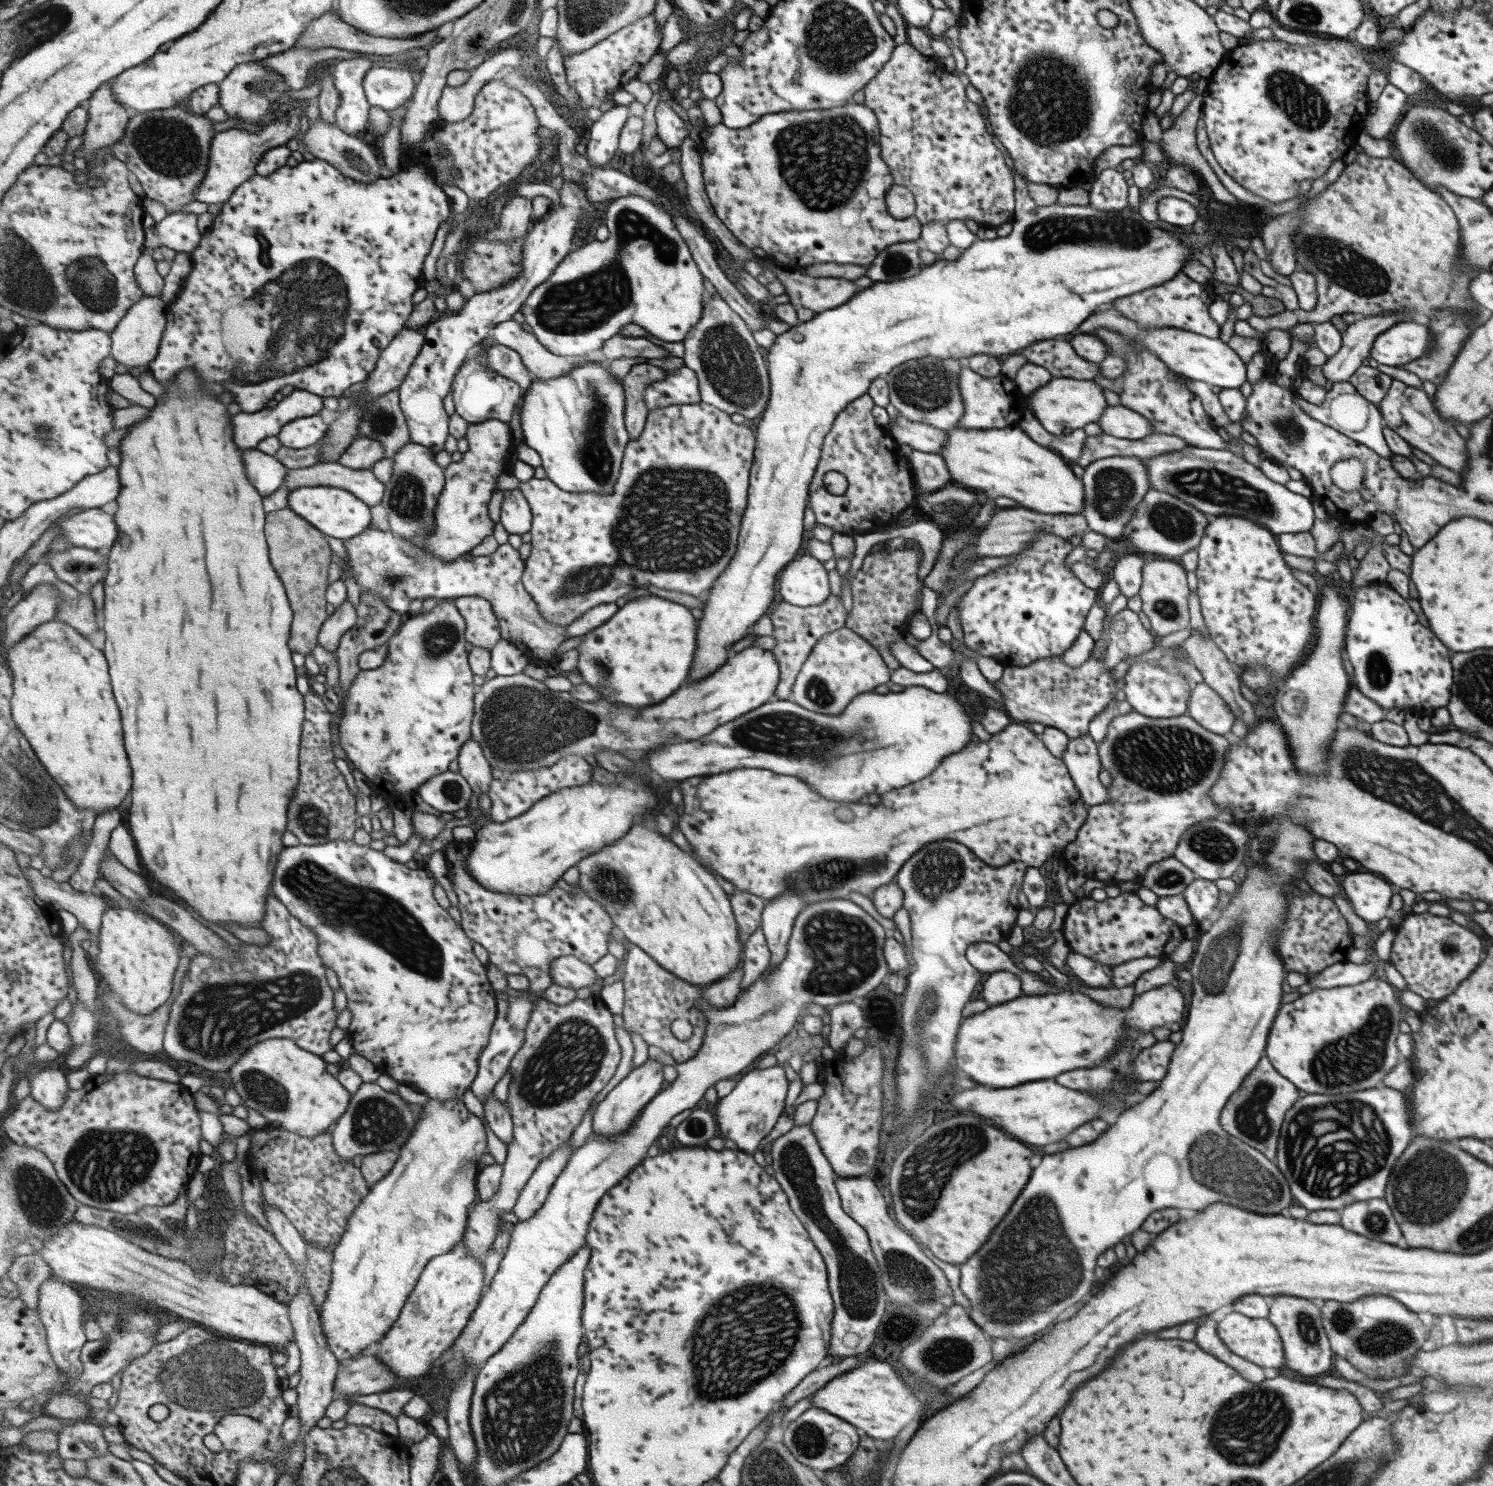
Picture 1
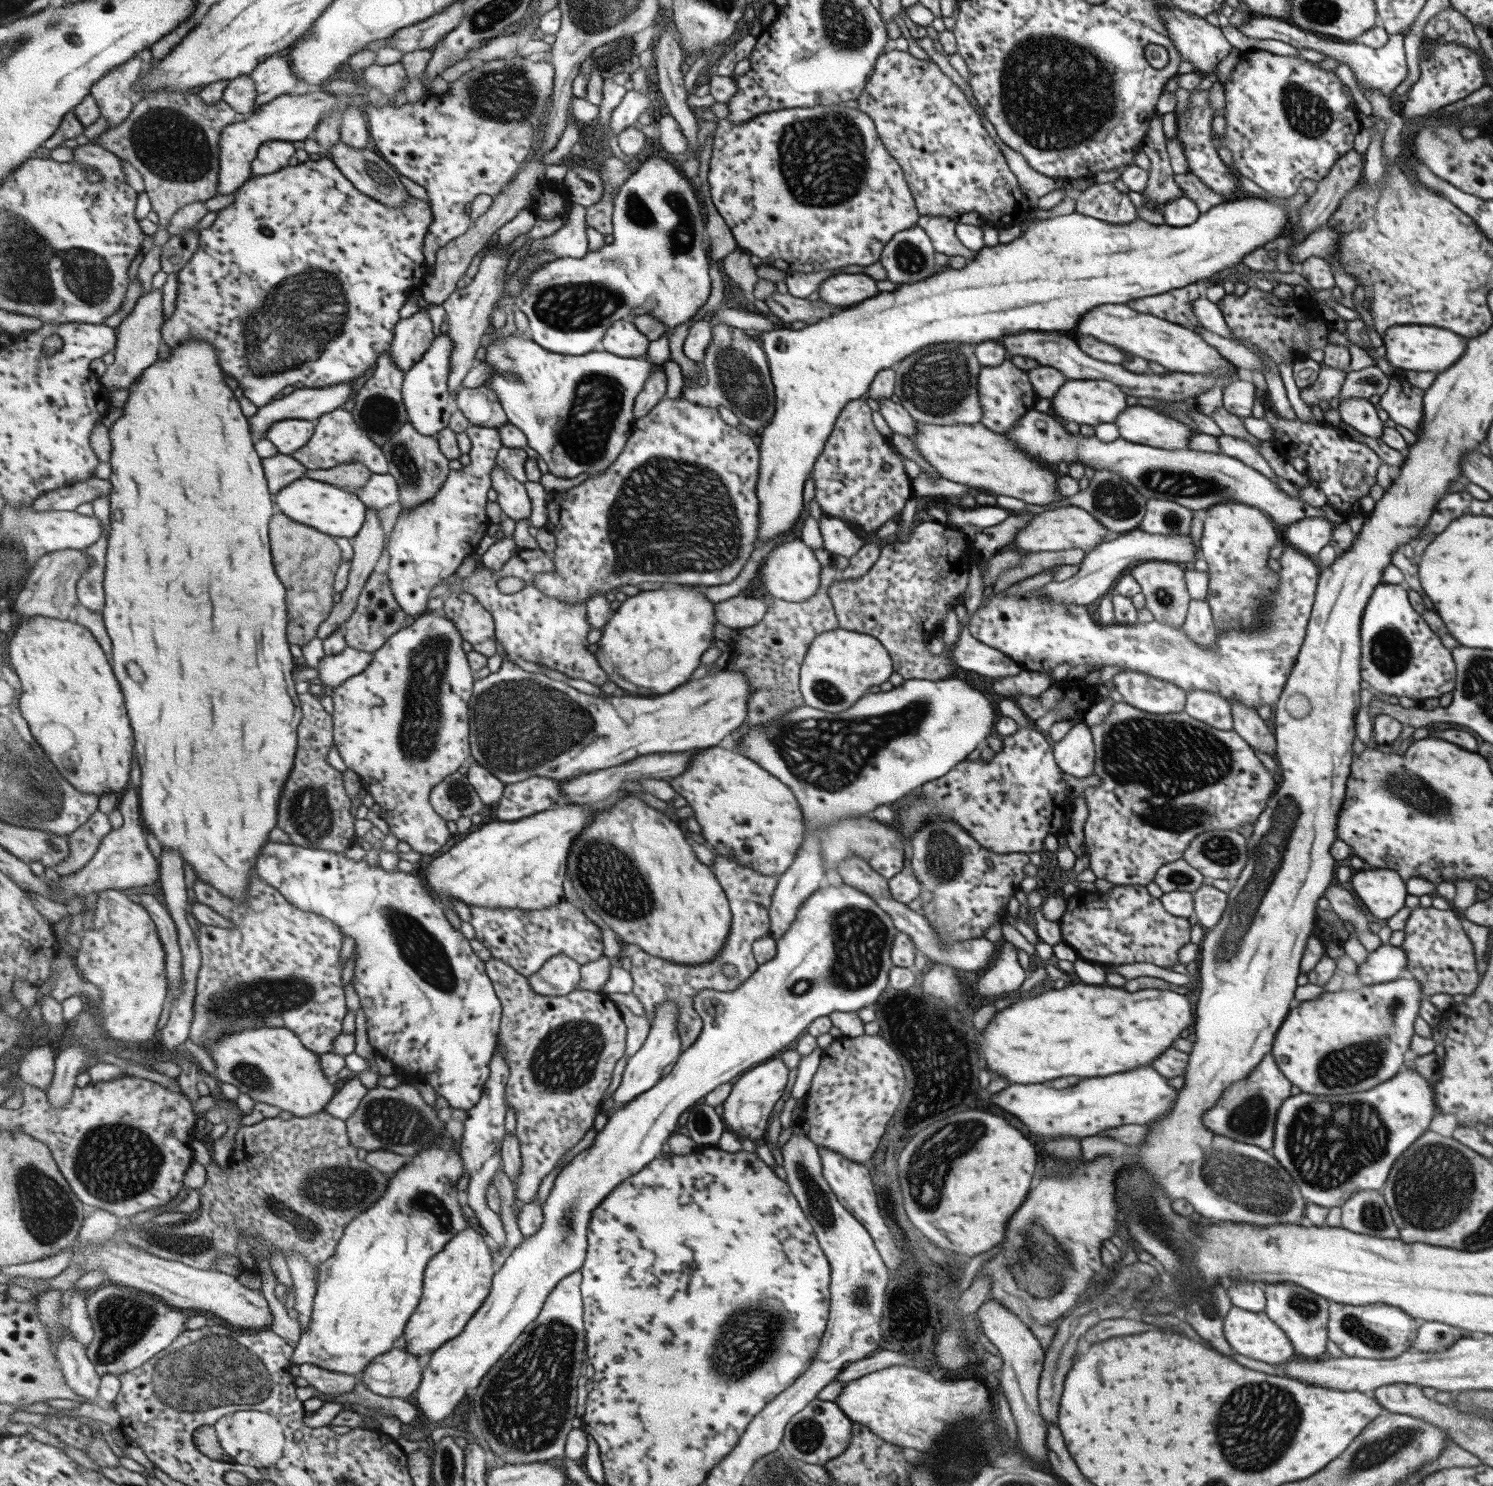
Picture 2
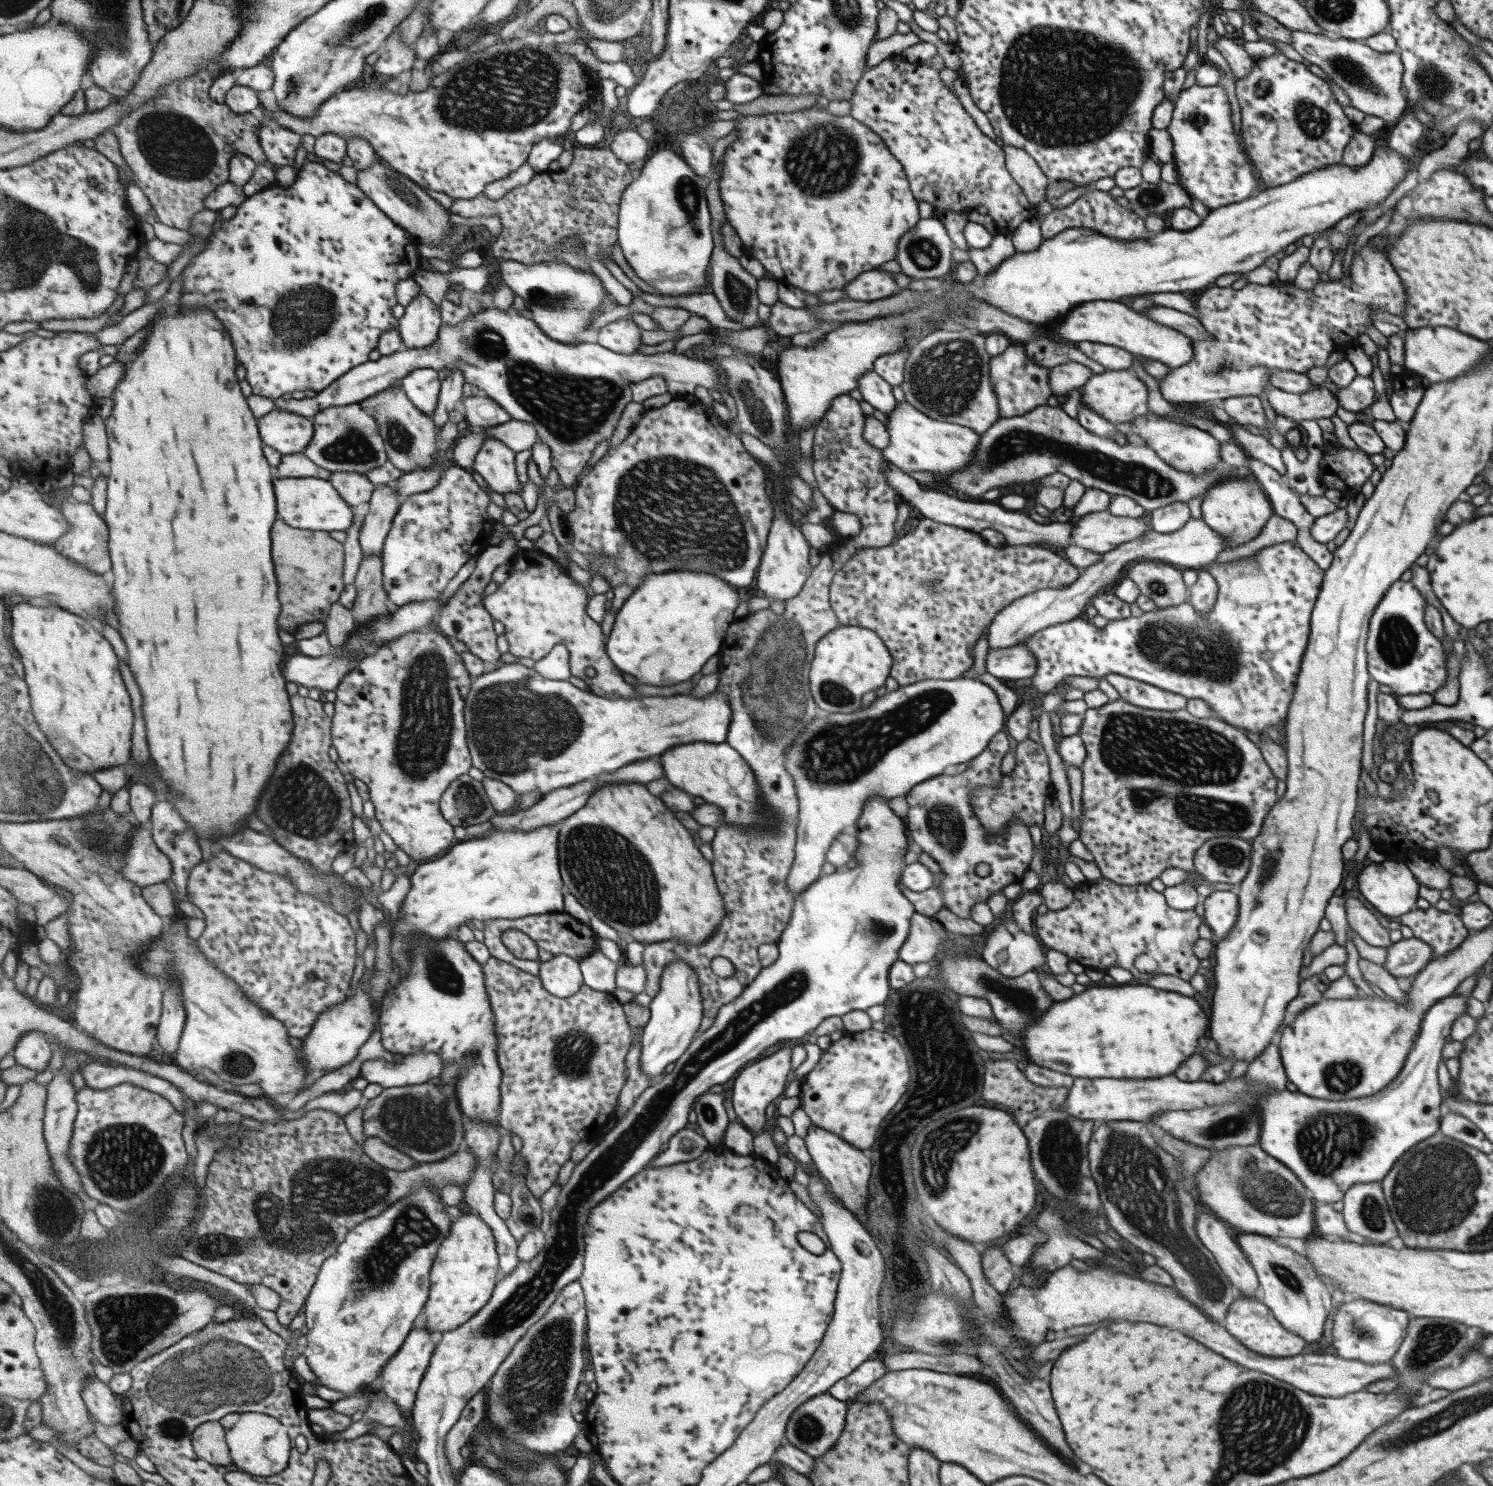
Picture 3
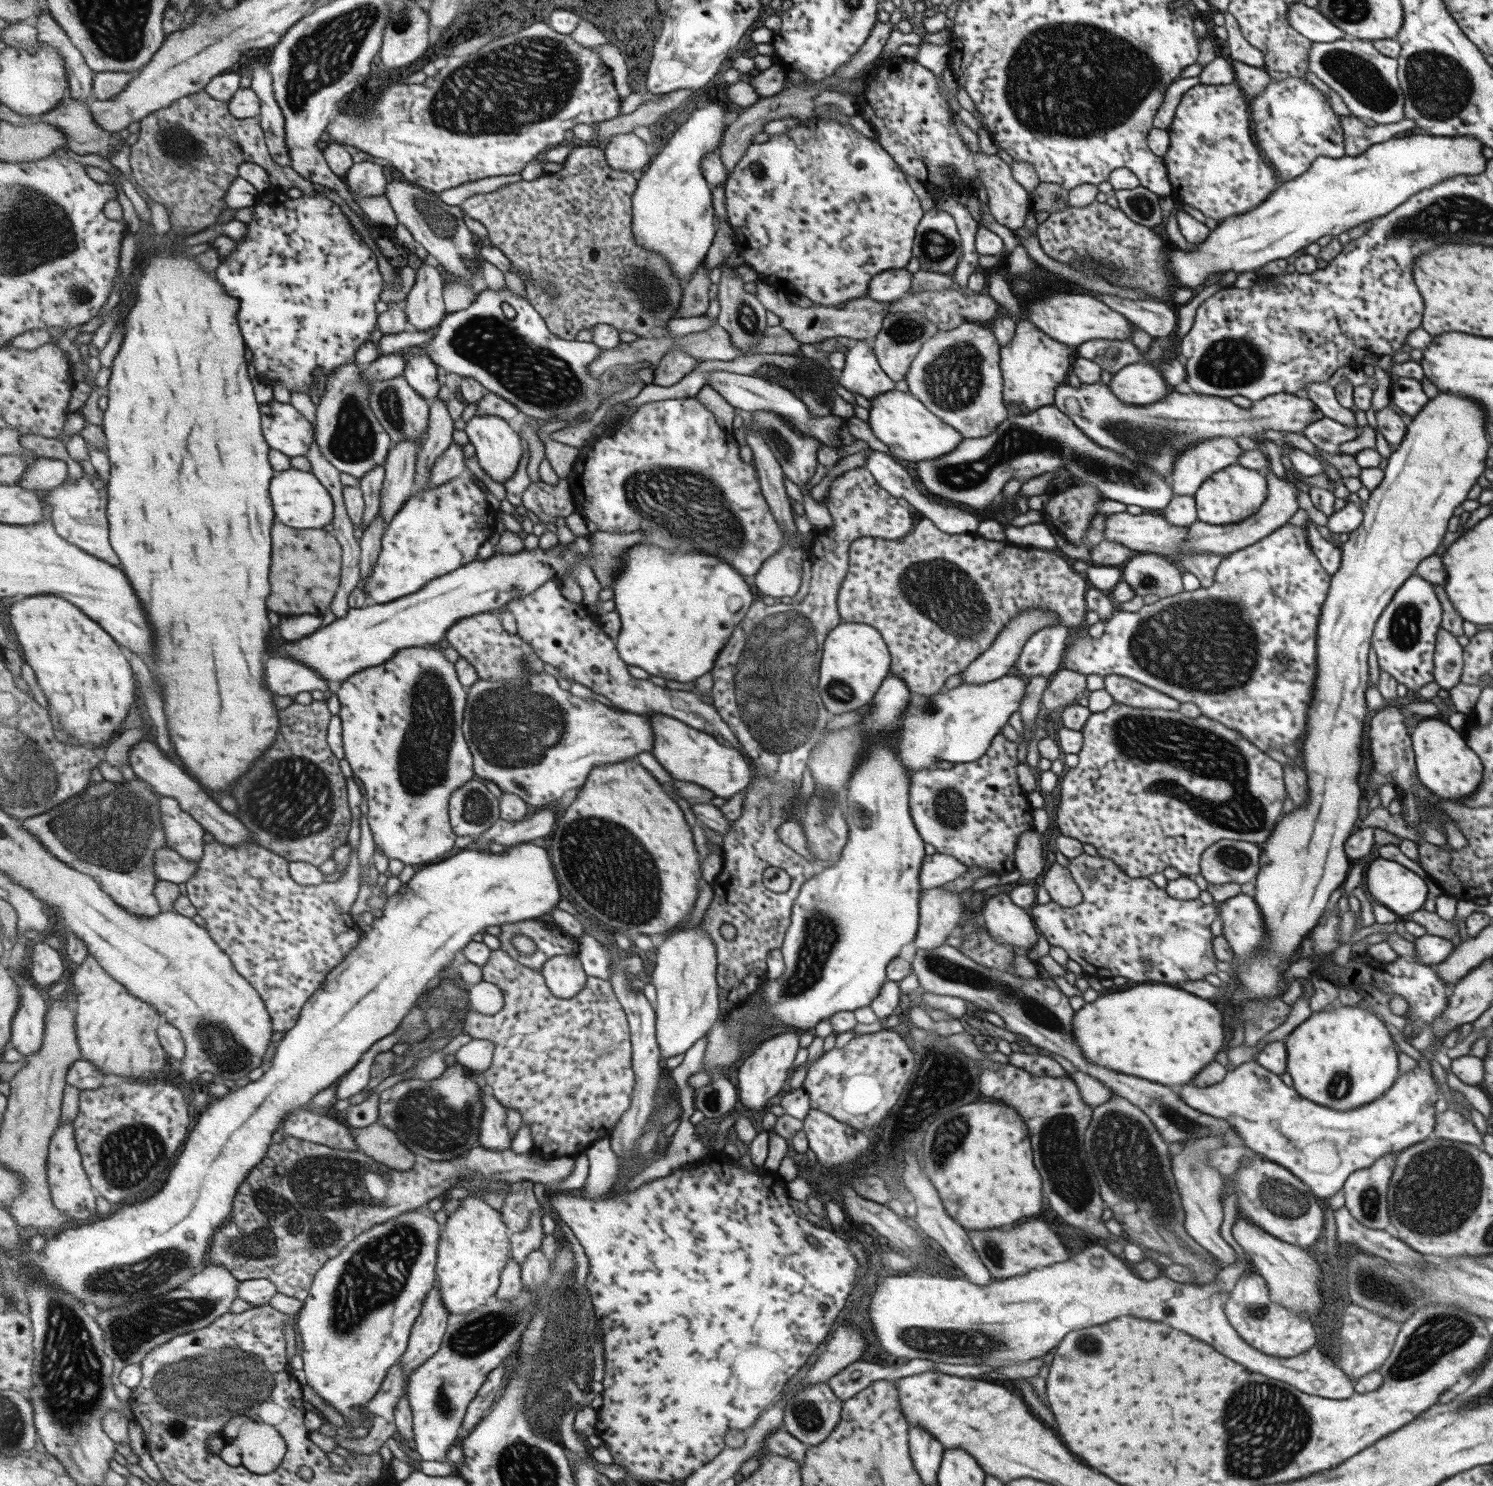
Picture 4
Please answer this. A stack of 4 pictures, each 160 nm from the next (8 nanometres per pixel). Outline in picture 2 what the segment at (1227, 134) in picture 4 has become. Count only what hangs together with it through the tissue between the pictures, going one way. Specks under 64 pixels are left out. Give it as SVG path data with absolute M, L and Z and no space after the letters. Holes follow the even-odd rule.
M1207 89L1190 93L1189 106L1185 108L1185 112L1176 114L1176 137L1179 139L1183 147L1183 154L1187 161L1187 173L1195 175L1201 183L1219 194L1222 198L1230 198L1229 194L1234 197L1239 190L1238 181L1234 175L1235 171L1223 164L1221 158L1217 155L1215 145L1213 145L1213 136L1211 136L1211 119L1218 112L1215 108L1209 106L1209 98L1207 98Z

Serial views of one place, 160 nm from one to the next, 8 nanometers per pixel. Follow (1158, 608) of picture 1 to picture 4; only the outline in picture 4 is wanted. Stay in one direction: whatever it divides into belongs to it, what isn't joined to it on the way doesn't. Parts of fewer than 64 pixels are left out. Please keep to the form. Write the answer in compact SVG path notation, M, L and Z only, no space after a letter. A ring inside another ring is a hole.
M1143 553L1120 566L1121 581L1124 581L1136 596L1153 594L1161 598L1171 598L1183 591L1182 570L1167 558L1152 553Z

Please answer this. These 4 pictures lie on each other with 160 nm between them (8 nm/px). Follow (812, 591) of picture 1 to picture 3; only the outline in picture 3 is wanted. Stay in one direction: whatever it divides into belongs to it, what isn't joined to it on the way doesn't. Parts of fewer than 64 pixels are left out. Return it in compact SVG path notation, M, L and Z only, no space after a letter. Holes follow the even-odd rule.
M777 495L774 501L774 522L771 522L769 541L762 557L762 563L758 567L756 579L757 588L770 600L787 602L802 591L812 567L808 562L809 548L803 534L787 520L787 514L781 510Z

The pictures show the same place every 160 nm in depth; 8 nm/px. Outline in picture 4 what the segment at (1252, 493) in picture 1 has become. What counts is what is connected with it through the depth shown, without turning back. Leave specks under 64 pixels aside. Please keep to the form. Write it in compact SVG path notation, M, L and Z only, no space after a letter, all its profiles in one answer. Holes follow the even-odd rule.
M1052 404L1040 406L1027 415L1019 415L1011 411L1005 420L1002 420L997 428L983 438L962 438L953 450L926 461L915 461L913 470L917 480L925 488L925 492L935 499L946 500L952 504L965 504L975 511L987 508L993 503L993 498L1001 492L1003 484L1010 478L1016 480L1029 480L1045 472L1051 472L1059 466L1065 466L1072 478L1078 478L1083 482L1092 484L1099 489L1102 498L1114 500L1123 504L1149 508L1149 510L1161 510L1168 505L1173 495L1169 482L1163 476L1159 476L1154 470L1143 466L1138 462L1131 462L1128 458L1113 452L1108 447L1103 447L1091 442L1074 424L1066 414L1057 410Z

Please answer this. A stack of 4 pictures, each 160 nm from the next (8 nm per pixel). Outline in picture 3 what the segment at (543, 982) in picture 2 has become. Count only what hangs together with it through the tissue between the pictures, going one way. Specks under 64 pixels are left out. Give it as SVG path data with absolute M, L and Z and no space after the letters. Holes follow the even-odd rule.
M562 954L544 962L539 976L546 989L558 998L577 995L585 984L579 961L580 958Z

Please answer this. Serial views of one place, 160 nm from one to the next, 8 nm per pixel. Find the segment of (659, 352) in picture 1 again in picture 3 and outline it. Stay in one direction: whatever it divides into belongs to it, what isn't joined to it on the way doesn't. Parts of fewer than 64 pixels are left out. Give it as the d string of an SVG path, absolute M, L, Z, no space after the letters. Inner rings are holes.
M631 318L617 320L600 328L596 342L616 353L629 355L643 346L641 328Z

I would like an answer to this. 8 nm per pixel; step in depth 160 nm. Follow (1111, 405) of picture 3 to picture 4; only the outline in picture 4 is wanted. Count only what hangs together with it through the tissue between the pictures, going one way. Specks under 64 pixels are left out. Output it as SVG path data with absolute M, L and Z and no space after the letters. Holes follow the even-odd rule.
M1148 363L1128 364L1111 376L1109 390L1127 404L1150 405L1170 391L1159 369Z

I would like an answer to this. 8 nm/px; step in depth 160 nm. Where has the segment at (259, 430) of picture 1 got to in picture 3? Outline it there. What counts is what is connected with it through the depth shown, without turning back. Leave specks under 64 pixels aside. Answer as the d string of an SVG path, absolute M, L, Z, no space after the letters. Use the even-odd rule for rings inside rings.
M495 306L486 308L484 311L479 311L478 313L470 313L463 321L455 326L442 326L440 333L438 334L438 339L431 346L414 349L407 347L404 351L392 354L391 356L381 356L376 361L370 360L364 362L362 365L351 369L347 374L344 374L338 381L335 381L334 384L329 386L329 388L322 390L315 397L305 397L303 399L291 398L289 400L278 398L277 400L272 401L276 409L293 411L295 414L300 414L313 419L321 409L325 410L332 406L359 403L361 400L365 400L365 398L377 395L381 391L390 388L394 382L398 382L398 380L400 381L410 372L415 370L431 368L441 372L441 370L451 371L459 369L463 371L466 382L470 382L471 384L481 388L481 390L484 390L486 392L485 395L497 401L503 408L505 408L505 410L507 410L507 412L509 412L513 419L532 422L537 427L539 440L547 444L551 450L552 468L555 468L555 470L560 474L559 478L562 482L562 488L574 488L579 482L580 476L589 468L587 464L589 464L589 460L593 458L595 448L597 448L603 440L613 438L613 430L617 428L617 424L619 424L619 420L621 420L623 410L627 408L627 404L631 404L631 402L634 401L633 384L641 382L642 380L647 380L655 375L663 375L667 379L670 393L673 396L690 396L692 392L695 392L695 388L697 388L697 386L703 386L706 389L709 388L709 390L714 391L719 390L720 386L724 386L725 390L731 394L731 392L729 392L730 378L725 373L722 373L722 370L716 364L694 360L681 353L675 354L673 353L673 350L665 353L656 353L654 355L643 355L641 353L633 353L629 355L616 353L599 343L582 342L568 345L567 343L559 342L559 339L551 338L542 328L539 328L539 324L533 320L532 316L533 314L530 314L528 311L519 312L517 308L509 307L507 310L501 310L499 307Z

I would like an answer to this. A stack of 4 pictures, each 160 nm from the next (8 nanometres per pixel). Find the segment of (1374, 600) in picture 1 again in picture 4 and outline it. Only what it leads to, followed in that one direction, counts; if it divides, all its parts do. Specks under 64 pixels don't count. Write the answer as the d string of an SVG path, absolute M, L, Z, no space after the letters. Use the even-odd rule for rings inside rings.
M1417 575L1407 578L1382 610L1372 630L1370 644L1379 669L1390 674L1399 684L1404 684L1407 690L1418 691L1421 686L1433 681L1432 657L1441 617L1441 605L1433 586Z

